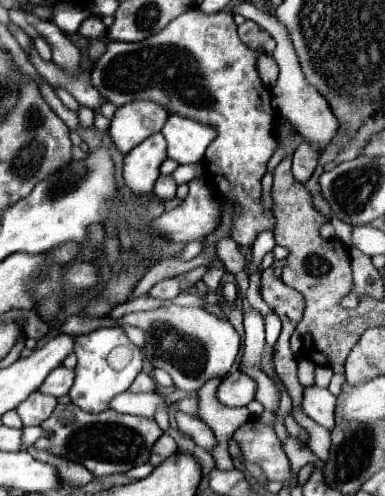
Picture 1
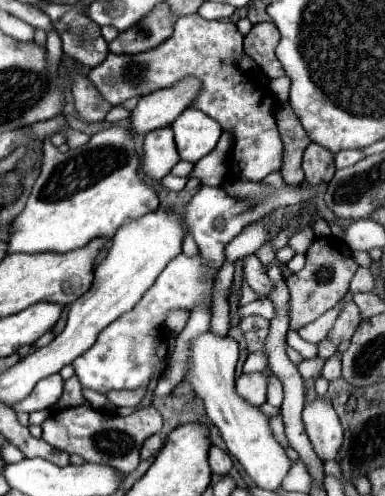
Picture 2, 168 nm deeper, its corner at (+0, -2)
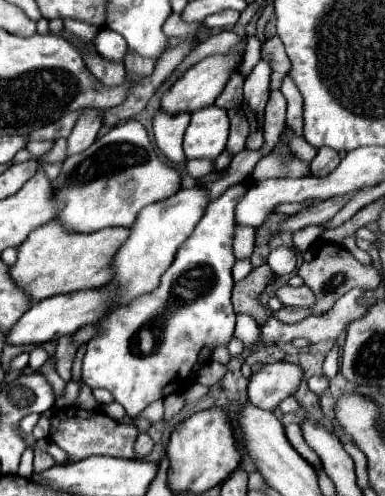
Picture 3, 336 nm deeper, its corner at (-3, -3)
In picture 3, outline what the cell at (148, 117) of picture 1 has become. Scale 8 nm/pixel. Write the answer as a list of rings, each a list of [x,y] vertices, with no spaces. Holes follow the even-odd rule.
[[[231,51],[229,55],[211,55],[211,57],[205,57],[203,61],[199,61],[197,65],[193,65],[183,77],[179,77],[169,91],[163,93],[161,97],[161,109],[165,113],[171,113],[171,115],[177,115],[177,113],[195,113],[199,111],[201,107],[209,107],[215,103],[217,95],[223,91],[227,79],[229,79],[229,73],[233,69],[239,67],[239,53],[237,51]]]

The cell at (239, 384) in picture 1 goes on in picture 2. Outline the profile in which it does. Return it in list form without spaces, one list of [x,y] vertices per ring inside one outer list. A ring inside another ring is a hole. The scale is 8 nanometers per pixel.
[[[254,372],[254,374],[242,374],[236,380],[236,392],[244,396],[244,400],[252,406],[262,406],[266,402],[266,376]]]

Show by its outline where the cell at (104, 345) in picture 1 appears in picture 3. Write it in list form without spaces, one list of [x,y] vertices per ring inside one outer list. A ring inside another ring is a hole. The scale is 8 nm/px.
[[[237,183],[229,187],[219,199],[211,201],[205,209],[205,215],[197,223],[193,235],[179,247],[175,261],[161,277],[161,285],[149,293],[149,297],[139,297],[129,305],[129,309],[121,309],[121,313],[113,313],[105,325],[101,325],[101,333],[87,343],[87,353],[83,357],[83,383],[91,389],[103,387],[113,393],[115,401],[121,403],[129,417],[141,413],[155,399],[167,397],[171,393],[181,393],[195,383],[197,371],[203,363],[209,361],[213,349],[217,345],[227,345],[235,331],[235,311],[231,305],[231,267],[235,263],[233,257],[233,205],[237,197],[245,193],[245,185]],[[173,291],[191,291],[191,301],[181,303],[173,295]]]

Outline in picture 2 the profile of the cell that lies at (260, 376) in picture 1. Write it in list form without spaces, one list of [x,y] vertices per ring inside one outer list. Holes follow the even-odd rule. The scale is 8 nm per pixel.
[[[274,416],[274,418],[270,418],[270,428],[272,428],[274,436],[278,438],[278,442],[280,442],[282,446],[290,446],[290,444],[286,444],[286,434],[284,434],[284,424],[282,424],[282,418],[280,418],[280,416]]]

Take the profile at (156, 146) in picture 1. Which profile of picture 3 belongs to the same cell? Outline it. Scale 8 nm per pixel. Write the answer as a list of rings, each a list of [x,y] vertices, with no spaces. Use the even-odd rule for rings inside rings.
[[[157,111],[153,119],[153,133],[155,133],[155,143],[159,151],[167,157],[171,163],[183,163],[185,153],[181,147],[185,127],[189,125],[189,113],[179,113],[179,115],[167,115],[163,111]]]

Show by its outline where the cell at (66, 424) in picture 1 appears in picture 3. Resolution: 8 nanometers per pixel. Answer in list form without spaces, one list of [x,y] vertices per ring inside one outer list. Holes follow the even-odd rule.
[[[69,407],[65,411],[57,411],[51,417],[51,429],[49,439],[57,443],[63,451],[67,451],[69,461],[81,461],[91,455],[109,455],[109,457],[121,457],[121,459],[135,459],[133,445],[137,441],[139,429],[135,425],[127,425],[121,421],[111,419],[103,411],[83,411],[77,407]]]

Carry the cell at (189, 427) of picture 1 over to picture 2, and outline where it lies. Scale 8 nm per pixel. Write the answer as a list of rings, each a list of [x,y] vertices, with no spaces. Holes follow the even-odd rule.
[[[218,446],[210,448],[210,458],[208,460],[210,460],[212,472],[218,474],[218,476],[226,476],[232,470],[232,458],[224,450],[220,450]]]

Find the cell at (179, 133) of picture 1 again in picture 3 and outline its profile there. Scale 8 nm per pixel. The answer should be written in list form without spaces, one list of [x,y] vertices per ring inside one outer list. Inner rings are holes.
[[[215,105],[199,109],[191,115],[191,123],[185,131],[183,149],[187,159],[209,159],[215,161],[225,149],[229,135],[227,111]]]

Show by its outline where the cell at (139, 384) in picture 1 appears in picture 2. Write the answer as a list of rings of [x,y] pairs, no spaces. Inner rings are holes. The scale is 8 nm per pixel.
[[[120,390],[120,392],[108,392],[106,394],[106,398],[114,404],[114,406],[128,406],[128,408],[134,408],[134,406],[138,406],[138,402],[144,398],[144,394],[146,394],[146,390],[134,390],[134,392],[126,392],[126,390]]]

